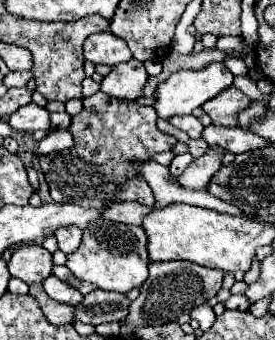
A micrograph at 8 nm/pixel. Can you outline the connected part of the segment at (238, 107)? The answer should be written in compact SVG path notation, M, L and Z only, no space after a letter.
M229 87L229 91L221 91L217 99L211 99L209 103L203 103L201 109L211 117L215 125L223 127L237 127L239 125L239 113L249 107L249 97L241 93L237 87Z

